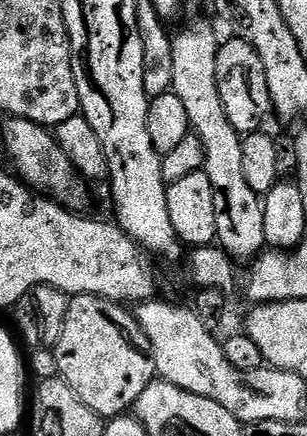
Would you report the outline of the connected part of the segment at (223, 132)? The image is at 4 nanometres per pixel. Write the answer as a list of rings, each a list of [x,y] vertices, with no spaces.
[[[196,16],[180,33],[172,36],[174,50],[174,82],[172,93],[182,102],[186,109],[186,118],[190,118],[190,126],[195,136],[202,142],[204,151],[204,167],[202,169],[210,178],[210,186],[214,186],[214,222],[216,223],[216,244],[224,249],[233,261],[251,262],[265,251],[266,222],[264,221],[264,205],[261,197],[256,195],[250,186],[246,186],[246,178],[242,171],[242,134],[230,126],[230,118],[226,118],[226,106],[222,106],[222,94],[218,94],[218,39],[212,24],[202,17]]]

